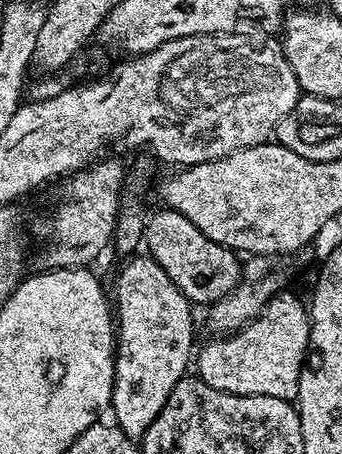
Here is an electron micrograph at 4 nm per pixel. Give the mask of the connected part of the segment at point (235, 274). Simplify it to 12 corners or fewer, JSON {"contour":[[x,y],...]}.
{"contour":[[177,211],[147,220],[143,246],[189,303],[240,284],[242,259]]}

